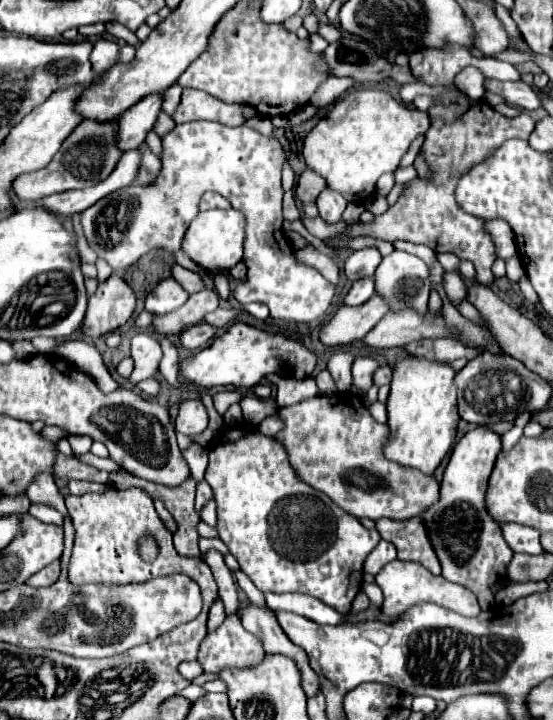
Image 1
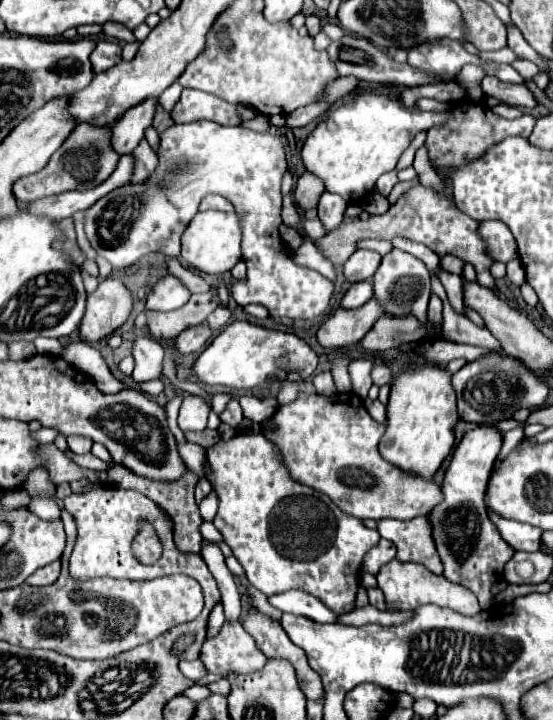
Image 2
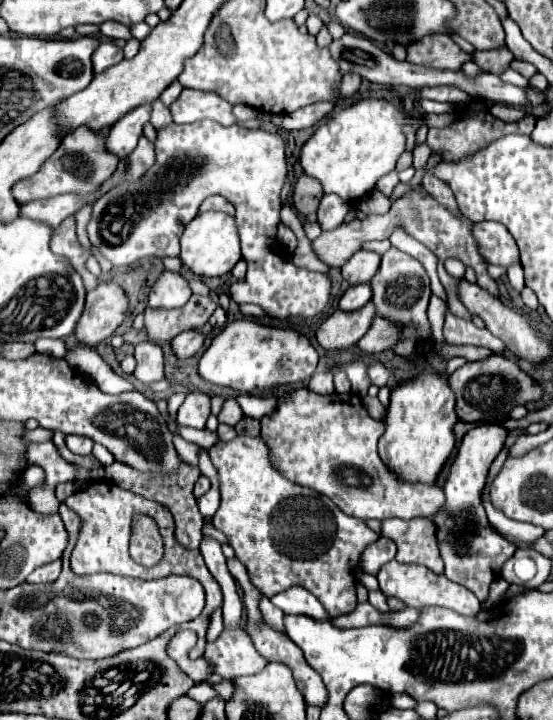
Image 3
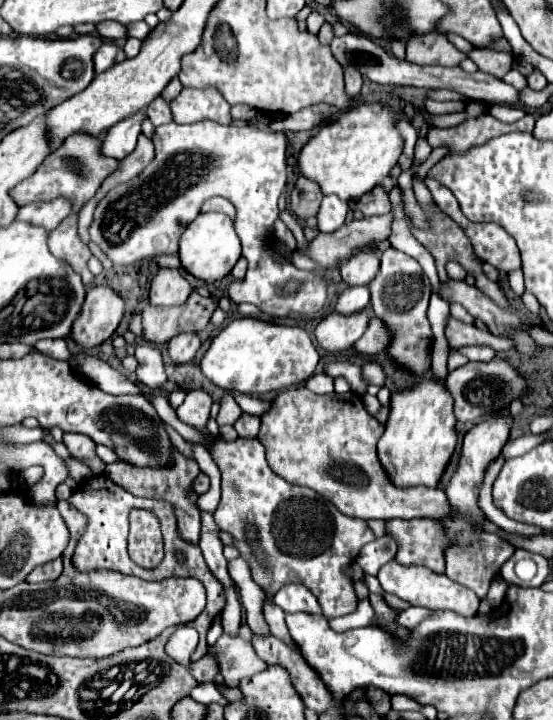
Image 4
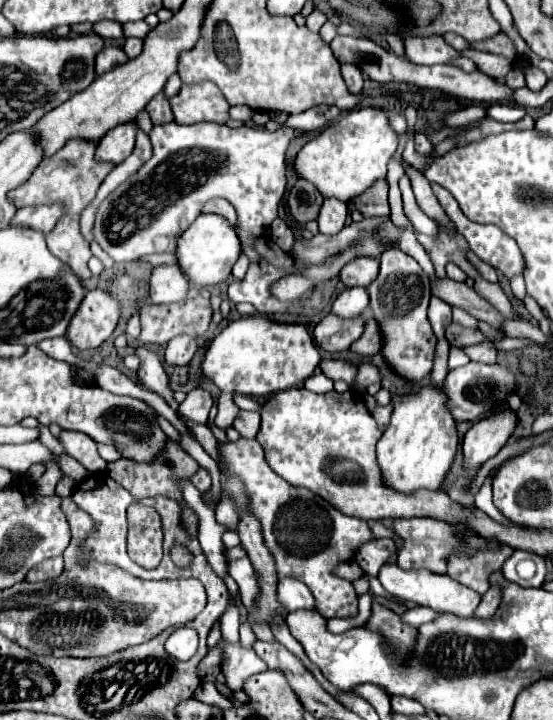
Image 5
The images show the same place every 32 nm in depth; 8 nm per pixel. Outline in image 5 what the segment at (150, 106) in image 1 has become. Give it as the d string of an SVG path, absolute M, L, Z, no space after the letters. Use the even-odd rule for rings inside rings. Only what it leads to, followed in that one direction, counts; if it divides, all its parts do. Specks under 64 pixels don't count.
M130 120L130 122L124 122L124 124L112 128L98 142L96 158L98 160L106 160L106 162L120 164L134 150L136 132L138 132L138 122L136 120Z

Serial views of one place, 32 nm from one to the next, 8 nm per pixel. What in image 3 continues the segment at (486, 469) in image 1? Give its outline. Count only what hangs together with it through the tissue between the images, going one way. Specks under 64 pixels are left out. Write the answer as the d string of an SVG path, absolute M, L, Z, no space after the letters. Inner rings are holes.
M478 424L460 442L456 458L450 466L450 474L444 484L446 504L432 518L436 526L436 538L440 546L440 556L444 560L444 576L456 584L466 586L476 594L480 604L488 600L488 588L500 578L504 562L514 554L514 546L504 540L494 526L488 522L482 506L482 490L486 486L488 470L502 450L506 440L506 430L500 424Z

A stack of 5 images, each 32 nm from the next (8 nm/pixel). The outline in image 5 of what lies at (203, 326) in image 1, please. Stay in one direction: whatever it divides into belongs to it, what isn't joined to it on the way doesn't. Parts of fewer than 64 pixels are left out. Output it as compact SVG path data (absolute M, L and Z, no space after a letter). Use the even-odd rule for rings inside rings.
M176 336L166 346L166 362L174 364L174 366L184 366L194 358L198 348L200 348L198 338L194 338L194 336Z

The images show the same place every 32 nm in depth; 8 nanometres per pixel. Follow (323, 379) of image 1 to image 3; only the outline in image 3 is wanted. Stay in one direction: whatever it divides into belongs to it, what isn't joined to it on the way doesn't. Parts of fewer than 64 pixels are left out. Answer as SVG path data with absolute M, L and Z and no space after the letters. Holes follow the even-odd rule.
M322 372L322 374L314 374L308 380L308 388L316 394L332 394L334 392L334 382L332 382L332 374L330 372Z

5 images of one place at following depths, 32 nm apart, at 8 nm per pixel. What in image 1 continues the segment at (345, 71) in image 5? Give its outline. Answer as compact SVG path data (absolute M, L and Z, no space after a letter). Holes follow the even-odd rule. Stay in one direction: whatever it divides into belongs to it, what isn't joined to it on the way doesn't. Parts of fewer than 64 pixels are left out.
M328 78L328 80L320 86L320 90L314 92L310 104L314 104L314 106L328 106L328 104L336 102L342 94L346 94L354 84L356 84L356 82L352 82L352 80L348 80L348 78Z

